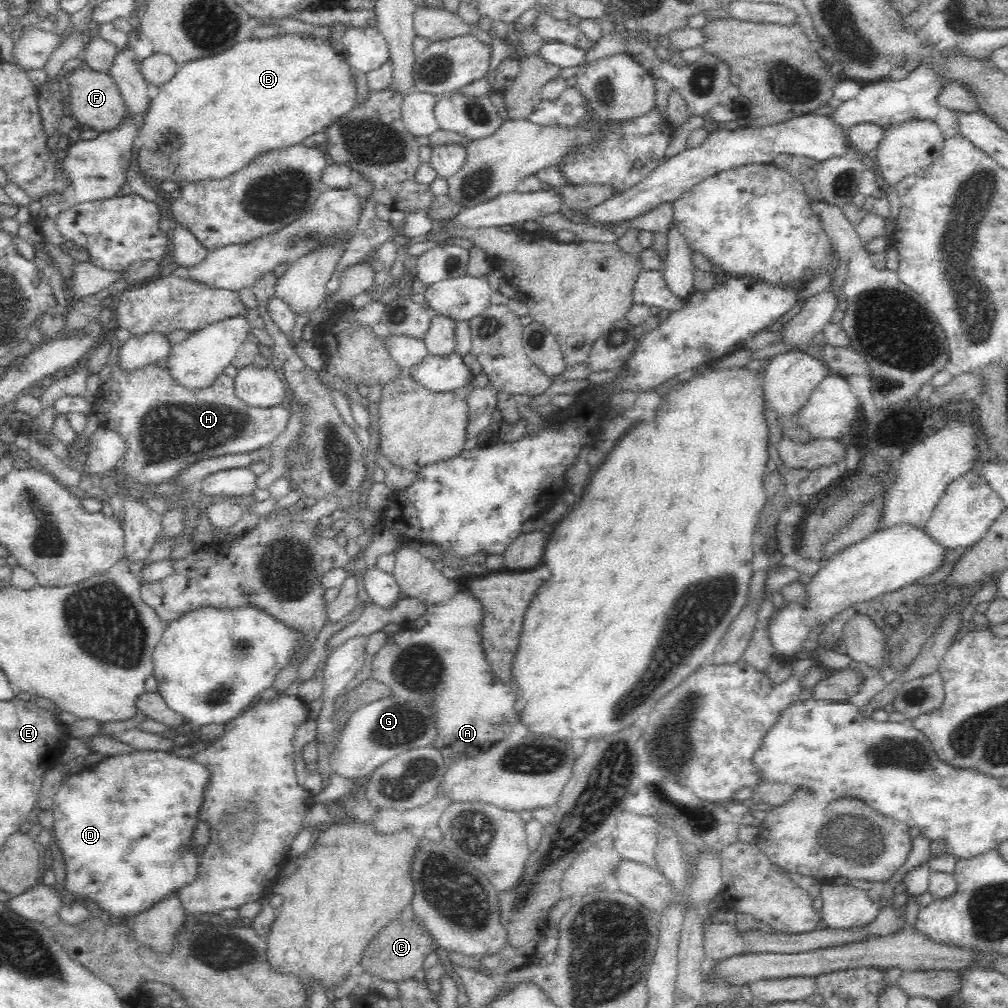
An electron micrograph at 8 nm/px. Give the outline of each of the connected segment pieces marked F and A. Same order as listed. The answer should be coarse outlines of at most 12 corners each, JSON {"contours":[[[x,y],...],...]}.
{"contours":[[[78,67],[66,76],[77,125],[110,132],[127,107],[109,74]],[[464,589],[398,628],[371,677],[434,709],[444,758],[519,722]]]}

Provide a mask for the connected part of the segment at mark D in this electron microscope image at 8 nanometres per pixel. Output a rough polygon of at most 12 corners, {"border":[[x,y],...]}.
{"border":[[134,750],[66,778],[68,894],[137,915],[198,876],[209,772]]}

